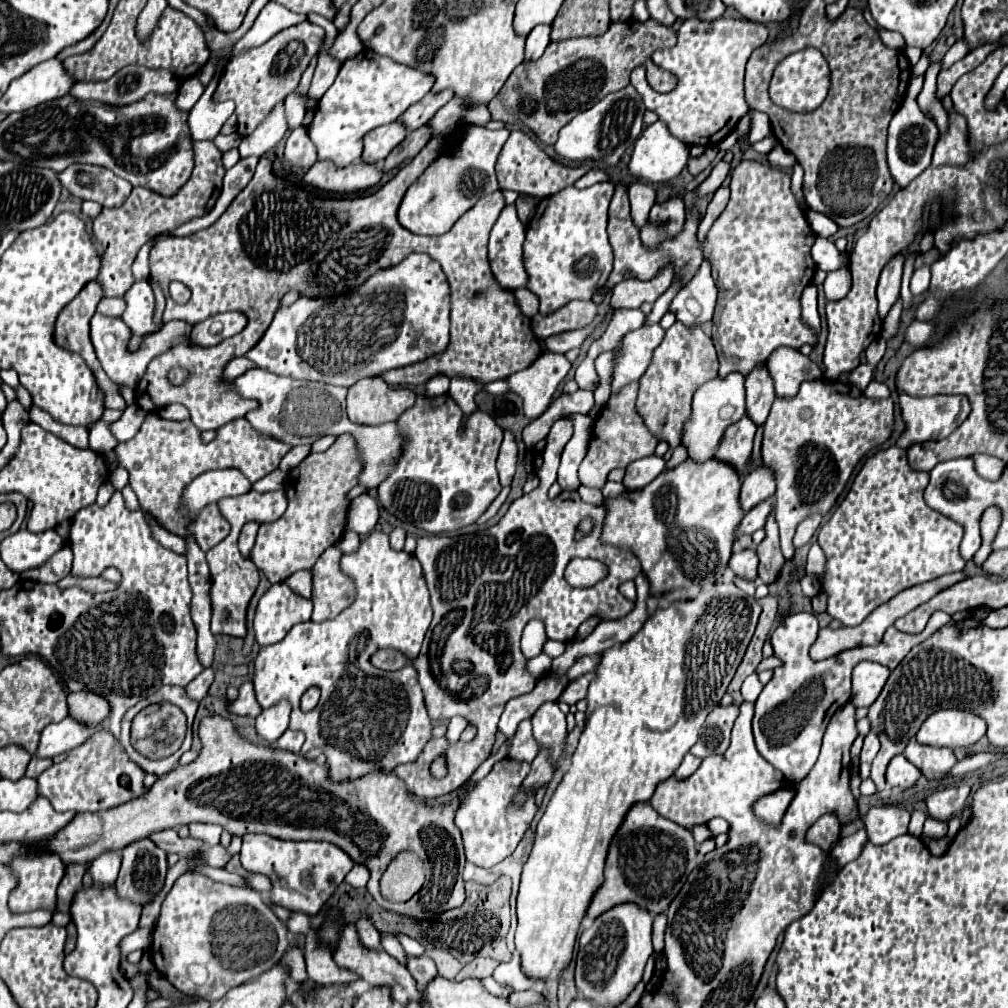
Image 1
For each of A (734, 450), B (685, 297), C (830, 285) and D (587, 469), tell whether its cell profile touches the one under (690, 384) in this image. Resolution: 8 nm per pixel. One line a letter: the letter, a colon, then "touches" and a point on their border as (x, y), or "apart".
A: apart
B: touches (687, 327)
C: apart
D: touches (641, 414)

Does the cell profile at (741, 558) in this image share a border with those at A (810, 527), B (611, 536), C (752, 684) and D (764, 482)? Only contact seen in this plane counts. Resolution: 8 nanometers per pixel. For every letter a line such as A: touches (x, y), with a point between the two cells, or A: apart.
A: apart
B: touches (730, 557)
C: apart
D: apart

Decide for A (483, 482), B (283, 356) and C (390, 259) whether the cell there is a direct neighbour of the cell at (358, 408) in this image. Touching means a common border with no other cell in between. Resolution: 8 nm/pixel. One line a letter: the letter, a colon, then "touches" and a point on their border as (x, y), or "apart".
A: touches (406, 409)
B: touches (362, 379)
C: touches (393, 385)

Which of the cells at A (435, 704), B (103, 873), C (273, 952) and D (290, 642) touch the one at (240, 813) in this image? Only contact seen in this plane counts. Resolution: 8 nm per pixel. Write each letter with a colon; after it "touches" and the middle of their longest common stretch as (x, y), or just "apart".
A: touches (407, 786)
B: touches (105, 852)
C: apart
D: touches (351, 778)

